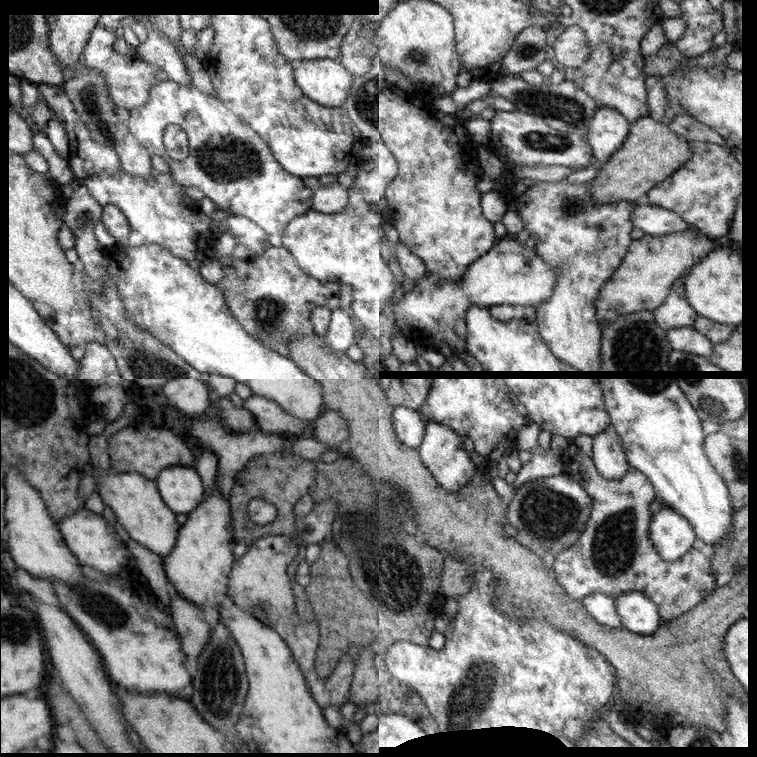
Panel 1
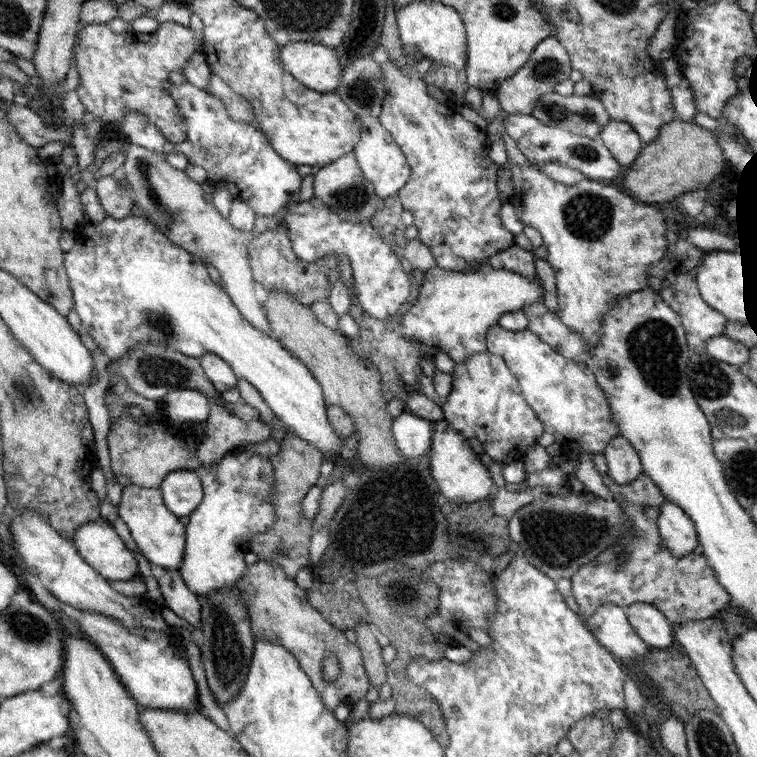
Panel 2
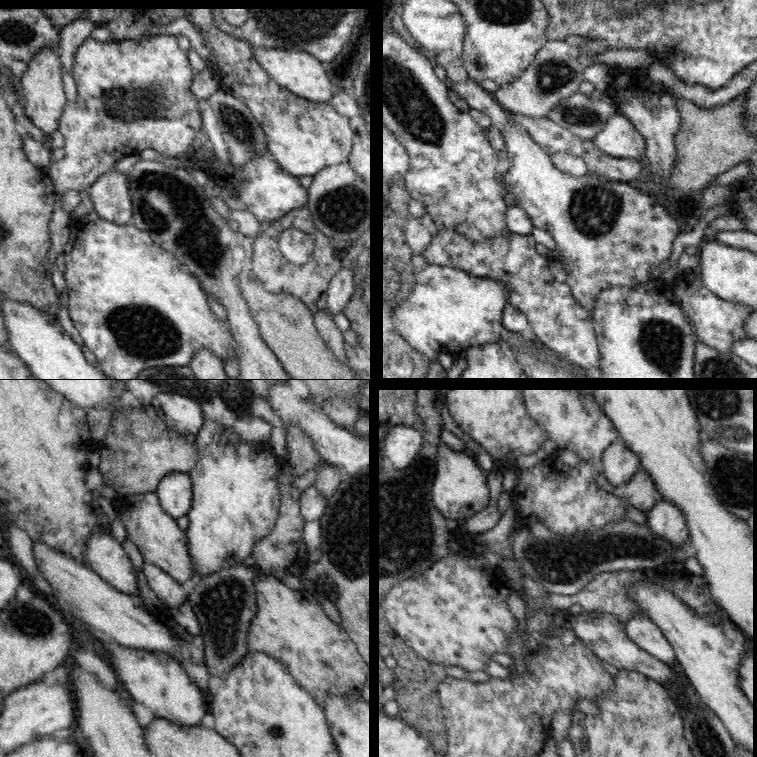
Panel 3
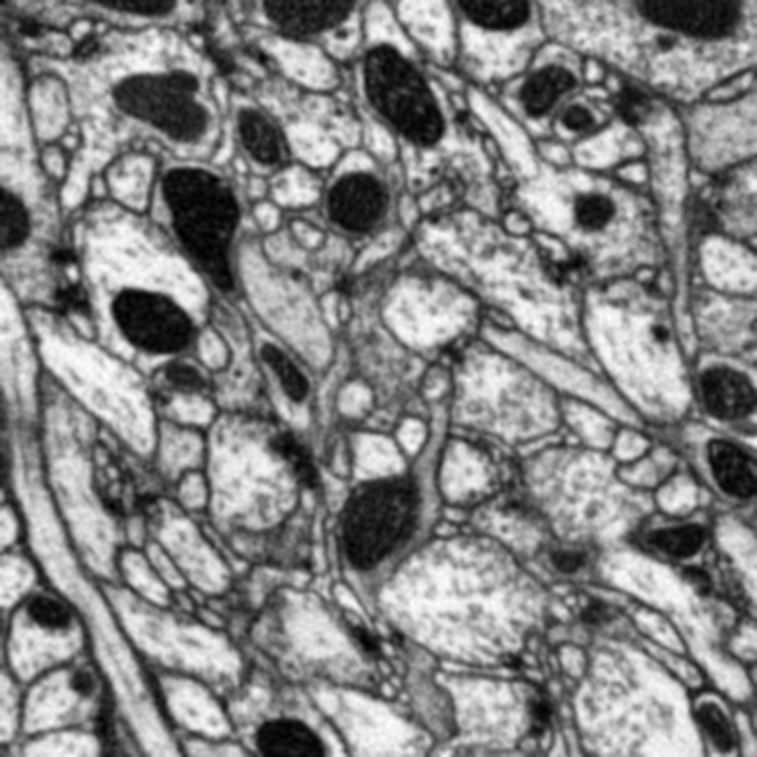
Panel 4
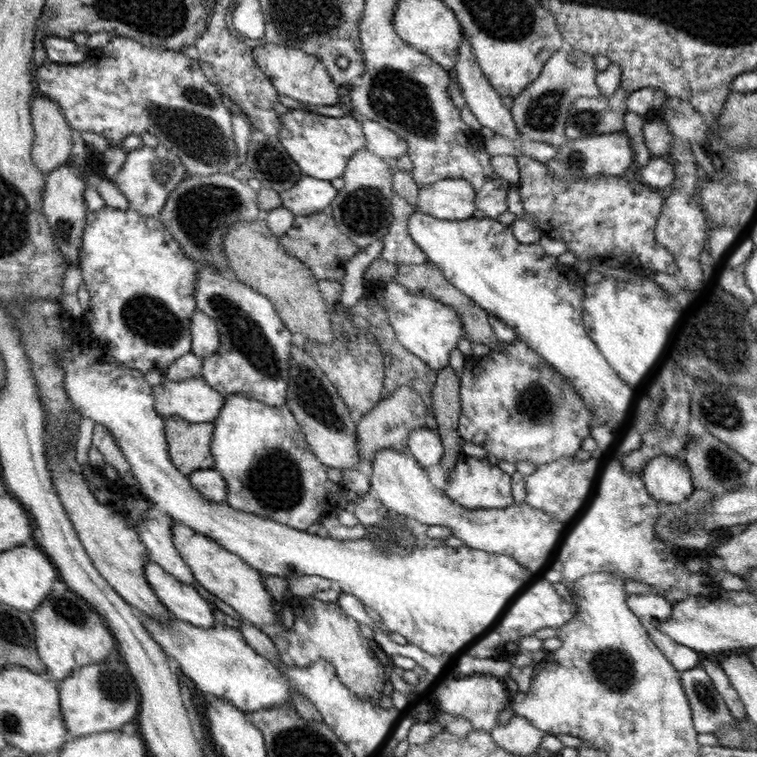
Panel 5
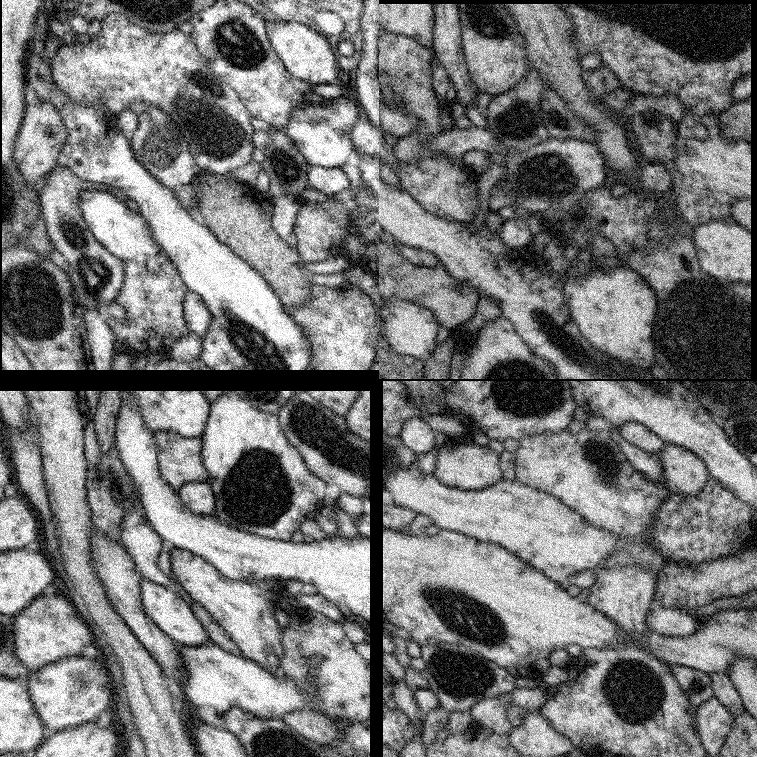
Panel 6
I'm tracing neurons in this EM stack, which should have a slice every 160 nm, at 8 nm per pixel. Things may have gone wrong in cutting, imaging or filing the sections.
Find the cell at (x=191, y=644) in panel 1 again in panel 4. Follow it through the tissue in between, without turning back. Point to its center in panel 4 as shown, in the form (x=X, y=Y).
(x=162, y=563)

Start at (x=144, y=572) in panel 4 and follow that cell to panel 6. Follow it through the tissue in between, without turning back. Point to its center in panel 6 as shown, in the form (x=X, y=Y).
(x=164, y=606)

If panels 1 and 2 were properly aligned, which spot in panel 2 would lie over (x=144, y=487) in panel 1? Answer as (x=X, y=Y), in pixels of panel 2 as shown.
(x=143, y=491)

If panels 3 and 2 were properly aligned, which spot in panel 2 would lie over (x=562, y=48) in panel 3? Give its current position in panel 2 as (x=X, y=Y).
(x=558, y=49)

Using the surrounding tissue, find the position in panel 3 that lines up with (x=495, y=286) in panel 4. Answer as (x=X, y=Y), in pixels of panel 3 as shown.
(x=499, y=285)

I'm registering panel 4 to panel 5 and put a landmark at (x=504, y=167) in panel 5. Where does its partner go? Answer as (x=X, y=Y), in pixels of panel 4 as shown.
(x=496, y=158)

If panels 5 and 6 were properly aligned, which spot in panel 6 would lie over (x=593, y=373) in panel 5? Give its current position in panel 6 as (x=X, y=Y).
(x=573, y=360)

